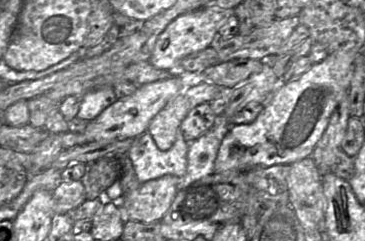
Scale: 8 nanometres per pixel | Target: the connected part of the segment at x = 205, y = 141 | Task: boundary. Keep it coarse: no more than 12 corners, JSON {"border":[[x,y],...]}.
{"border":[[218,122],[188,142],[188,166],[177,190],[215,173],[230,126]]}

